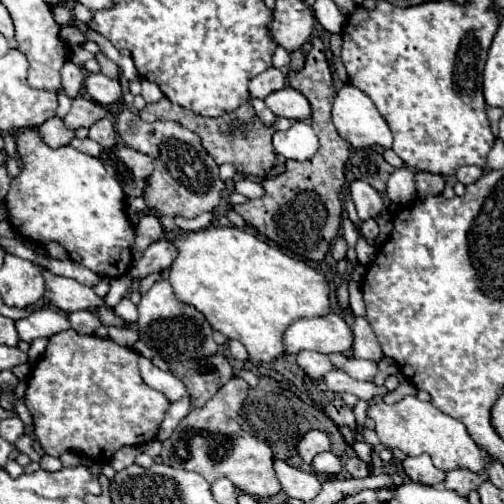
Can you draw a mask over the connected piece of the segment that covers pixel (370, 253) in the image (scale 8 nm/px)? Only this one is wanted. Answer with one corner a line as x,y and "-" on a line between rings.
361,235
359,236
355,251
357,258
362,265
371,264
377,255
376,248
368,244
364,237

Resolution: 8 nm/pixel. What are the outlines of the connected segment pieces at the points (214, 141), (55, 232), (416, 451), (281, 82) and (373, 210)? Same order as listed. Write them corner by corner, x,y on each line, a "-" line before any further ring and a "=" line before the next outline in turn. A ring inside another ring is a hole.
161,99
157,103
149,103
145,109
141,109
139,117
143,121
177,121
177,123
181,123
183,127
187,127
189,131
193,131
201,137
201,143
203,143
205,151
215,159
217,165
231,163
231,165
237,167
237,173
255,175
255,177
265,177
275,167
277,155
275,155
273,145
271,145
273,133
279,131
279,129
289,129
291,127
291,121
283,119
283,117
277,117
275,123
269,125
269,127
263,125
255,117
251,103
243,103
239,109
231,111
231,113
225,113
217,119
211,119
211,117
195,115
193,111
185,111
183,107
177,107
177,105
169,103
169,99
=
25,129
17,135
17,153
23,161
23,169
17,177
11,179
11,189
5,197
5,209
9,223
13,225
15,233
27,241
45,245
47,241
61,243
69,257
89,271
101,277
121,277
127,273
131,263
131,245
135,239
135,231
127,219
123,191
117,179
113,179
103,163
91,155
77,151
71,145
63,147
49,147
37,129
=
405,397
395,405
379,403
369,407
369,415
377,425
379,441
393,449
401,449
409,457
417,457
421,453
427,453
433,461
433,465
441,471
453,471
453,469
469,469
471,473
483,473
485,471
485,451
481,451
473,439
469,437
465,425
451,415
445,415
431,403
419,401
417,397
=
271,67
271,69
259,73
257,77
251,79
249,93
251,93
251,97
265,99
269,93
273,93
277,89
283,89
283,87
285,87
285,75
279,69
=
355,179
351,185
349,185
349,191
351,191
351,197
353,197
353,203
357,207
357,215
361,221
365,219
371,219
371,217
377,217
383,209
383,201
379,197
379,193
369,185
369,183
363,183
359,179

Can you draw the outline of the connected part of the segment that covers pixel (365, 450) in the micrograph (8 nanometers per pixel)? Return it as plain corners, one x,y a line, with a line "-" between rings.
357,439
357,441
353,441
353,445
351,445
353,449
355,449
355,453
371,467
371,447
365,443
365,441
361,441
361,439

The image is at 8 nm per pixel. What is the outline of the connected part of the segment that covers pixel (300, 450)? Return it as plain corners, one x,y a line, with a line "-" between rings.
307,431
303,435
303,439
297,443
297,455
307,463
311,465
313,463
313,457
321,451
327,451
329,449
329,437
323,433
323,431

